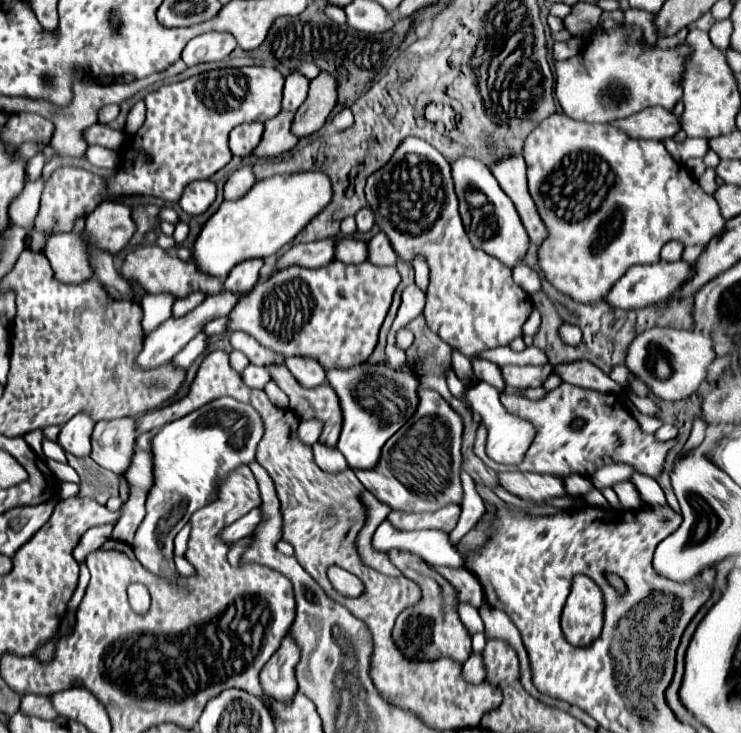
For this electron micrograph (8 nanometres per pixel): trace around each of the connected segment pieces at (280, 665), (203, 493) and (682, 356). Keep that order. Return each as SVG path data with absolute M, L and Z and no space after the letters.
M286 637L280 645L280 649L270 657L270 661L264 665L260 673L260 685L266 693L266 697L276 699L280 703L290 703L296 695L296 677L294 667L298 663L300 651L296 643Z
M220 397L210 401L208 405L196 409L194 413L188 413L186 417L172 421L164 425L152 439L152 463L154 463L154 485L148 493L148 509L146 517L140 523L132 549L138 557L138 561L150 569L152 573L172 577L176 573L174 567L174 535L186 525L186 521L192 517L194 511L200 507L212 503L218 495L218 479L226 479L236 467L250 465L256 455L256 447L264 435L264 425L258 415L258 411L246 403L240 403L232 397Z
M656 327L640 333L632 341L628 349L626 365L630 371L634 371L634 375L638 375L650 387L652 393L656 393L662 399L676 401L696 393L696 389L706 381L708 367L712 365L714 359L716 359L714 341L710 337L704 337L702 333L694 333L694 331Z

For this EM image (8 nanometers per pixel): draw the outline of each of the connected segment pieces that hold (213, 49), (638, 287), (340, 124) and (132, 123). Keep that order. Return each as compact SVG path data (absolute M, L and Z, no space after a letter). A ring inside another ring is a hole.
M202 33L184 47L182 57L188 67L200 65L200 63L214 63L226 59L236 47L236 39L230 33Z
M676 261L676 263L654 263L654 265L638 265L638 267L630 267L630 271L626 271L626 275L622 275L622 279L618 279L618 283L614 283L614 287L606 293L606 303L612 309L642 309L642 307L650 307L660 303L662 299L668 299L692 273L692 267L684 261Z
M342 109L338 115L334 115L332 123L334 123L334 127L336 127L338 131L348 129L348 127L354 123L354 119L352 119L352 111L350 111L350 109Z
M138 101L132 109L130 109L130 113L128 113L128 121L126 121L126 133L128 135L134 135L140 127L142 127L142 123L144 123L144 101Z

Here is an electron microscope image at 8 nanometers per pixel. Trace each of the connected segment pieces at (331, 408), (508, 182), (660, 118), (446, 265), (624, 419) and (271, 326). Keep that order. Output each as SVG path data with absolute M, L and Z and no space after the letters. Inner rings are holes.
M270 363L266 367L272 381L290 397L290 411L294 411L300 419L320 419L324 423L324 433L320 441L326 445L336 445L336 439L342 429L342 407L338 403L338 395L330 385L318 385L312 389L304 389L290 375L284 365Z
M520 153L502 157L492 163L492 175L500 183L502 191L512 199L516 211L528 231L528 237L534 245L538 245L546 237L546 227L536 211L536 205L526 187L526 161Z
M648 107L642 109L626 119L614 119L608 125L622 129L628 137L638 139L666 139L674 137L674 133L680 129L680 119L662 107Z
M406 137L392 159L370 175L364 191L376 223L388 235L396 253L404 261L418 253L426 257L430 267L426 325L434 333L466 357L522 337L522 327L534 305L526 291L512 281L508 267L470 243L458 213L450 163L438 149L422 139Z
M560 383L560 387L548 391L538 401L522 399L518 395L500 395L500 399L506 411L526 421L540 421L540 426L536 429L536 435L530 449L526 451L524 461L514 467L506 467L494 463L484 455L486 429L480 425L476 433L474 453L494 471L530 471L540 475L557 475L564 479L568 475L592 477L598 467L612 463L626 463L632 465L636 473L658 479L670 449L674 449L678 443L676 439L658 441L654 435L644 433L624 404L618 403L612 393L602 393L596 389L584 389L570 383ZM574 419L582 419L584 425L580 429L574 429L572 427Z
M332 261L326 267L318 269L286 267L282 271L276 271L268 279L260 281L248 295L244 295L240 303L230 311L226 331L222 335L210 337L208 343L216 343L234 331L244 331L250 333L254 339L258 339L262 347L278 351L282 357L294 357L294 355L312 357L318 359L324 371L350 369L354 365L364 363L372 355L378 343L378 331L388 313L398 283L400 283L400 273L396 267L374 267L372 263L346 265Z

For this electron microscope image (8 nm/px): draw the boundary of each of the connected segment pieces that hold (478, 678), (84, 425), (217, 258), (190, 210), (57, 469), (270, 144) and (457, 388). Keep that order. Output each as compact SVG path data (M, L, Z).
M470 655L470 659L462 665L462 677L472 685L480 685L484 681L484 667L478 655Z
M78 413L62 427L58 435L58 443L66 453L72 453L76 457L88 457L92 451L90 445L92 429L94 429L94 421L86 413Z
M288 173L258 181L238 201L224 201L204 223L192 247L192 261L206 275L226 279L234 265L246 259L266 259L288 245L304 225L330 203L330 179L324 173Z
M208 179L192 181L180 197L180 207L188 215L200 215L214 203L214 199L216 199L216 185L212 181Z
M46 459L46 465L50 467L50 471L60 479L60 481L72 481L72 483L78 483L78 473L68 465L68 463L58 463L58 461L52 461L52 459Z
M280 111L274 119L266 121L264 123L264 127L266 127L264 137L252 155L260 159L260 157L276 157L280 153L290 151L298 143L298 139L290 133L292 117L294 115L288 111Z
M450 367L450 369L446 369L446 383L448 383L448 389L452 391L452 395L454 395L454 397L458 397L458 399L462 399L464 383L456 377L456 373L454 373L454 369L452 369L452 367Z

